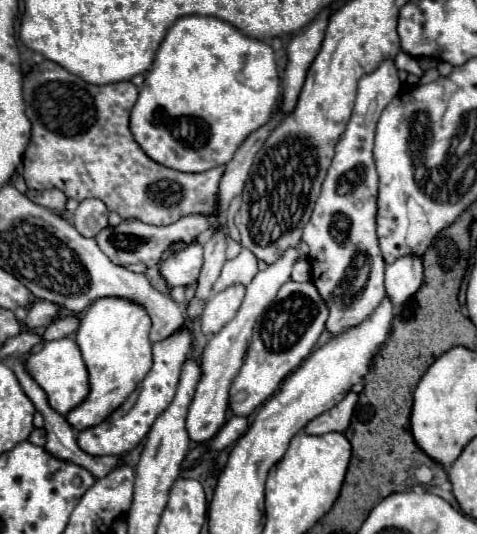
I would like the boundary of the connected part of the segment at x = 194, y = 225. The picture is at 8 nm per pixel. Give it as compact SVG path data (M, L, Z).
M185 216L185 218L177 220L171 226L149 226L149 224L143 224L139 220L131 220L131 222L121 222L115 228L107 226L95 238L97 238L97 244L99 244L101 252L113 264L129 268L133 272L145 272L149 266L153 266L153 264L159 262L161 254L167 252L167 248L173 242L177 242L177 240L191 242L195 236L199 236L201 232L205 232L205 230L209 230L213 226L215 226L215 218L213 216L209 216L209 218L207 216Z

